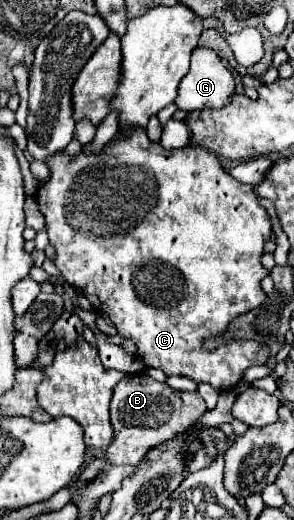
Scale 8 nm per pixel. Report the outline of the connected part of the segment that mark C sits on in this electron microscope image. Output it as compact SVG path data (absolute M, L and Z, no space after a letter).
M144 130L126 132L126 140L116 140L110 148L104 148L96 156L78 154L78 158L72 158L68 162L68 156L62 152L62 154L48 158L46 164L50 166L52 176L46 184L42 184L38 188L36 200L38 200L40 212L46 218L46 230L48 230L50 244L56 250L54 264L58 266L60 274L64 276L64 280L70 286L74 284L76 288L82 290L82 294L90 300L96 314L106 314L114 322L118 334L122 338L130 338L138 346L138 356L142 358L144 366L160 368L166 376L192 378L196 384L206 382L206 384L212 384L216 390L226 392L242 380L242 372L246 368L250 368L254 364L266 364L268 348L259 342L234 340L234 342L220 346L216 350L206 350L200 344L208 336L222 334L232 318L236 318L238 314L244 314L252 308L258 308L266 298L260 282L262 282L262 278L268 276L268 270L262 266L260 258L264 254L264 244L272 238L272 220L270 220L268 212L258 204L258 198L254 194L254 186L242 184L242 182L234 180L230 174L226 174L222 170L222 164L218 162L218 158L212 152L206 152L200 146L186 146L180 150L164 150L160 144L150 144Z

